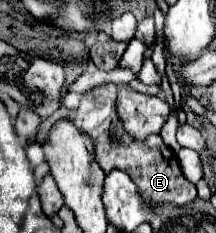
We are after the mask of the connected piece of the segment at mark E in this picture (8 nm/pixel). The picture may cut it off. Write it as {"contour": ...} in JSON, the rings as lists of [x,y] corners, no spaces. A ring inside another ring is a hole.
{"contour":[[[105,84],[99,88],[93,88],[91,92],[83,94],[81,104],[77,108],[77,116],[73,124],[91,136],[95,144],[95,160],[103,168],[103,172],[111,172],[111,168],[119,168],[121,172],[127,172],[131,180],[135,182],[139,196],[143,200],[145,210],[153,210],[157,206],[183,206],[197,198],[197,190],[191,182],[187,182],[179,170],[179,160],[171,148],[165,146],[163,138],[159,134],[151,134],[145,142],[133,142],[125,132],[115,112],[115,98],[117,88],[115,84]]]}

